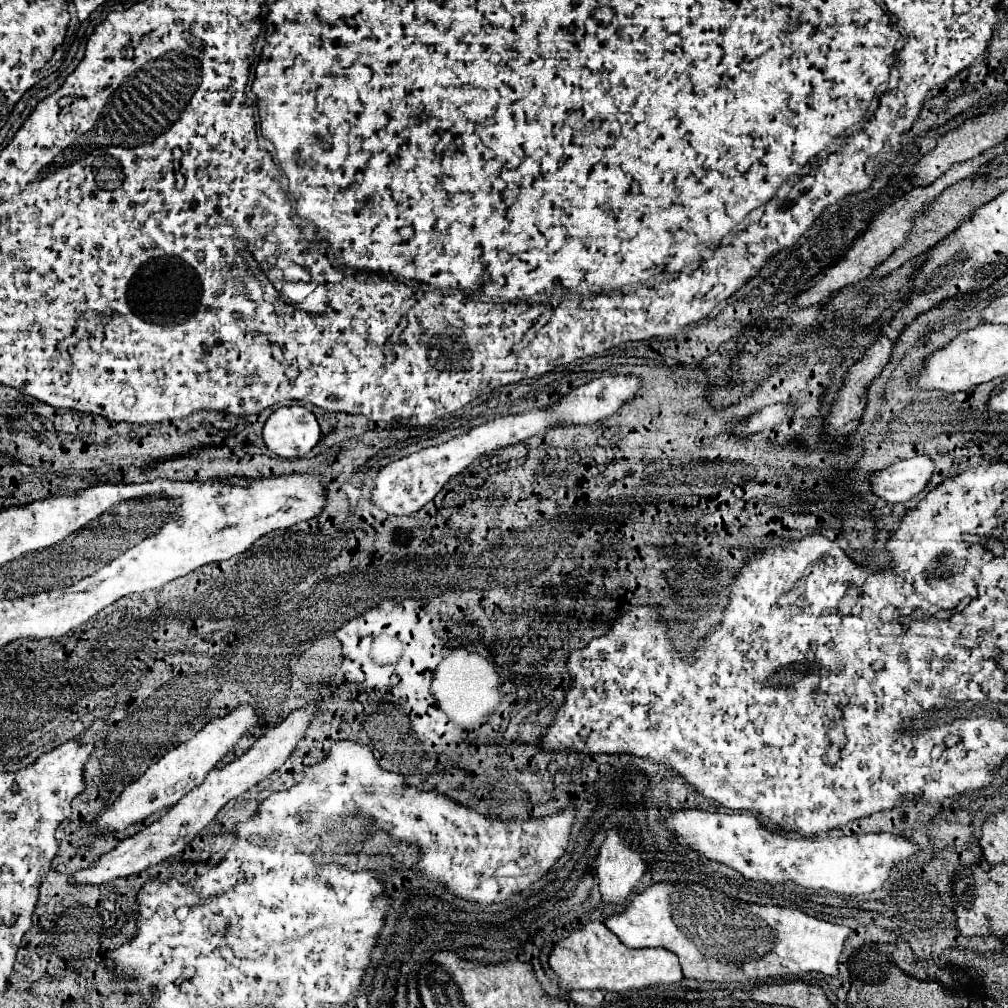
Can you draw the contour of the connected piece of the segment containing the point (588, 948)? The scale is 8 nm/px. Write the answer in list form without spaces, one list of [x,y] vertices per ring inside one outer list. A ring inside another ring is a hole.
[[[588,923],[562,939],[552,955],[550,967],[558,977],[560,993],[572,991],[614,991],[646,989],[652,985],[672,985],[684,979],[678,957],[668,949],[628,949],[606,925]]]

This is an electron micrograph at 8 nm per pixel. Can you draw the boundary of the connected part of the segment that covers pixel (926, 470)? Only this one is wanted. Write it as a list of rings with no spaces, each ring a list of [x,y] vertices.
[[[928,457],[904,459],[888,469],[876,471],[870,477],[870,491],[888,503],[904,503],[926,487],[932,471],[934,465]]]

